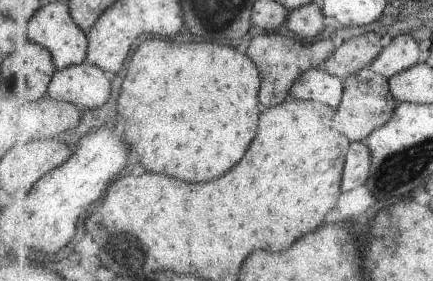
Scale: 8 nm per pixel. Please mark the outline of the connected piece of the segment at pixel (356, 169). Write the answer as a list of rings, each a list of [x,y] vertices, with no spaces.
[[[352,142],[342,176],[342,192],[365,185],[371,174],[372,162],[372,150],[367,143]]]

